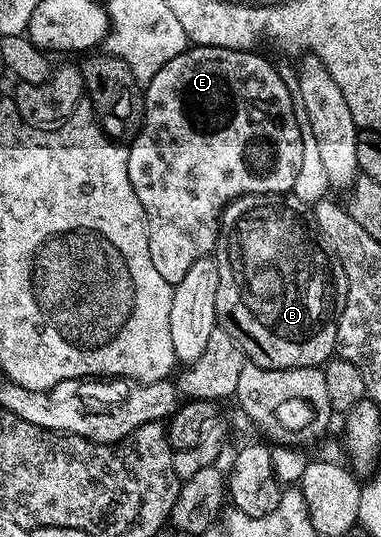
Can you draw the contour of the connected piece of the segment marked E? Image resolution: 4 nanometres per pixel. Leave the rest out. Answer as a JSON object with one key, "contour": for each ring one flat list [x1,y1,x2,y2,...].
{"contour":[[189,46,181,54,177,54,177,58,173,58,169,62,165,62,165,66,161,66,161,70,150,76,146,81,145,91,143,93,143,127,140,128,139,133,134,140,130,141,127,149,127,169,129,170,129,182,133,182,133,190,137,194,137,198,141,202,141,206,145,210,145,218,147,219,147,233,149,234,149,258,153,258,153,267,157,269,157,274,161,274,161,278,165,278,165,282,169,282,172,286,179,284,181,278,185,278,185,274,189,274,189,270,193,266,193,262,198,260,206,260,216,251,217,243,215,239,220,239,221,224,219,228,219,214,223,207,226,206,230,200,235,200,238,196,247,196,252,192,252,197,258,198,260,196,270,196,272,194,287,194,292,191,294,182,296,181,297,172,300,169,302,158,302,134,298,126,297,114,294,113,293,98,290,97,290,92,286,88,283,81,280,69,275,69,269,61,263,56,258,56,255,50,244,50,241,48,218,48,217,46]]}

